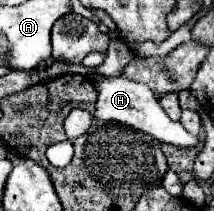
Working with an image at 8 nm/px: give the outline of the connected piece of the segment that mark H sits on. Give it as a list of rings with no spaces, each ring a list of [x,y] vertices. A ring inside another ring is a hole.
[[[102,78],[94,82],[96,92],[98,92],[98,100],[96,100],[96,112],[94,116],[98,120],[104,122],[122,122],[128,126],[134,126],[140,132],[146,132],[154,138],[158,138],[160,142],[178,146],[178,148],[188,148],[188,146],[198,146],[198,138],[188,134],[186,128],[180,122],[172,122],[168,118],[168,114],[164,112],[164,108],[160,106],[158,98],[154,96],[154,92],[140,82],[128,80],[128,78]]]

